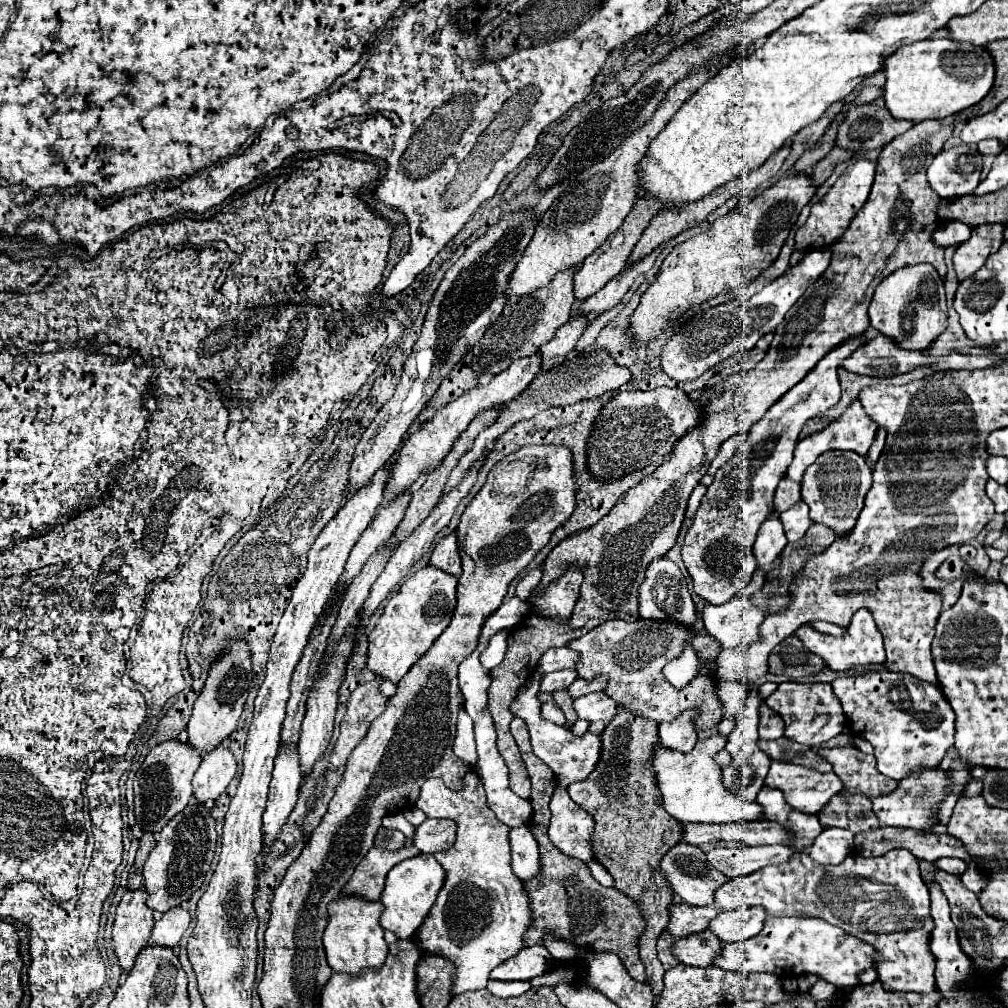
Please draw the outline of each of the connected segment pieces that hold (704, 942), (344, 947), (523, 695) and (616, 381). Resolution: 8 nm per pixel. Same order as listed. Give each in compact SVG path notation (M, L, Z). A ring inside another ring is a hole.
M709 929L683 937L671 945L673 957L683 965L693 965L693 967L711 965L719 949L721 941Z
M339 895L329 905L327 927L323 933L323 947L327 953L329 967L337 973L357 975L361 969L379 969L387 957L387 943L383 939L383 929L379 925L379 915L383 913L381 901L367 901L355 895Z
M533 673L521 693L517 695L517 699L511 703L509 711L513 713L513 717L519 717L525 721L525 725L529 727L529 733L531 733L531 747L533 747L533 753L543 761L547 763L547 767L555 773L557 777L557 783L561 787L569 787L571 783L575 781L583 781L589 777L589 773L593 773L597 761L599 761L599 753L601 753L601 737L599 735L593 735L593 733L585 733L583 737L575 737L570 729L565 729L563 726L557 726L547 719L541 717L541 703L538 700L539 695L539 681L543 679L541 673Z
M591 347L591 349L587 349L587 351L571 351L569 359L565 359L563 363L555 365L553 369L549 369L549 371L545 371L545 373L539 373L539 375L535 377L535 381L533 381L519 397L515 397L513 401L507 403L507 409L499 415L499 419L497 419L491 427L487 427L483 433L477 435L477 439L475 439L475 443L473 443L473 449L467 451L467 453L461 457L459 465L451 471L443 495L449 493L449 491L467 475L467 471L471 469L471 465L481 457L483 449L485 449L491 441L497 441L497 437L501 437L501 435L503 435L509 427L513 427L515 423L525 421L525 419L531 419L531 417L535 417L537 413L541 413L541 411L545 411L545 409L551 409L551 407L571 405L571 403L577 403L577 401L583 401L583 399L595 399L595 397L601 397L601 395L605 395L605 393L617 391L619 387L623 387L625 383L629 383L631 377L633 377L631 371L629 371L627 367L617 365L615 359L611 357L611 353L609 353L607 349L595 349L595 347Z

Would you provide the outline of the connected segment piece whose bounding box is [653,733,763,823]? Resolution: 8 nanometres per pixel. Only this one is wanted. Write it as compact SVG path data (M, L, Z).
M715 733L697 741L691 753L675 753L665 745L657 745L653 753L655 783L663 809L679 823L733 823L733 821L759 821L763 807L757 803L745 803L721 785L721 767L713 761L713 755L721 751L727 737Z

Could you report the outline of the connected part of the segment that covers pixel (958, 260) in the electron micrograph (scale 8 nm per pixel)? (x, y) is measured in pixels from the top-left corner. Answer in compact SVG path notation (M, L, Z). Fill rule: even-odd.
M987 223L973 229L971 239L959 245L953 255L953 267L957 271L957 279L969 279L991 253L995 253L1003 243L1003 223Z

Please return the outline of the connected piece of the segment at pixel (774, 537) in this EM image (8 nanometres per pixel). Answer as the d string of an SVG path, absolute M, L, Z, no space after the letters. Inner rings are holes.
M771 513L769 519L761 525L761 531L753 545L757 567L767 569L771 563L775 563L781 551L785 549L785 545L787 545L787 537L779 519L779 513Z

